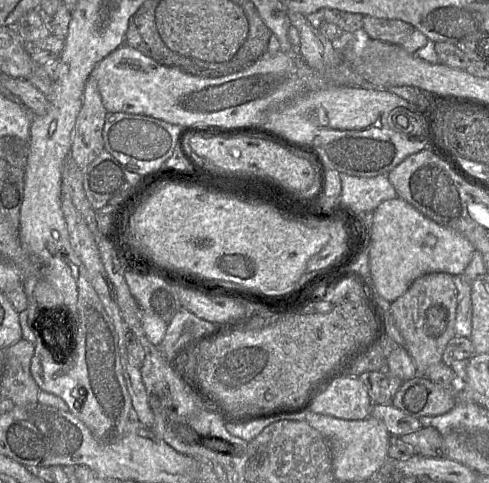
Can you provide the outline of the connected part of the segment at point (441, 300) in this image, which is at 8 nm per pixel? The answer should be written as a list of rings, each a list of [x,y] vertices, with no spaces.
[[[429,273],[417,278],[402,296],[390,304],[392,321],[403,339],[403,347],[415,363],[417,376],[424,376],[429,366],[442,362],[442,355],[448,342],[456,336],[456,310],[457,290],[453,276],[447,273]]]

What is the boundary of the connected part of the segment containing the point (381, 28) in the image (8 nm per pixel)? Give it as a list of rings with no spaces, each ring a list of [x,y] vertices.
[[[364,16],[362,29],[371,39],[381,40],[393,45],[401,45],[415,28],[401,20],[380,19]]]

